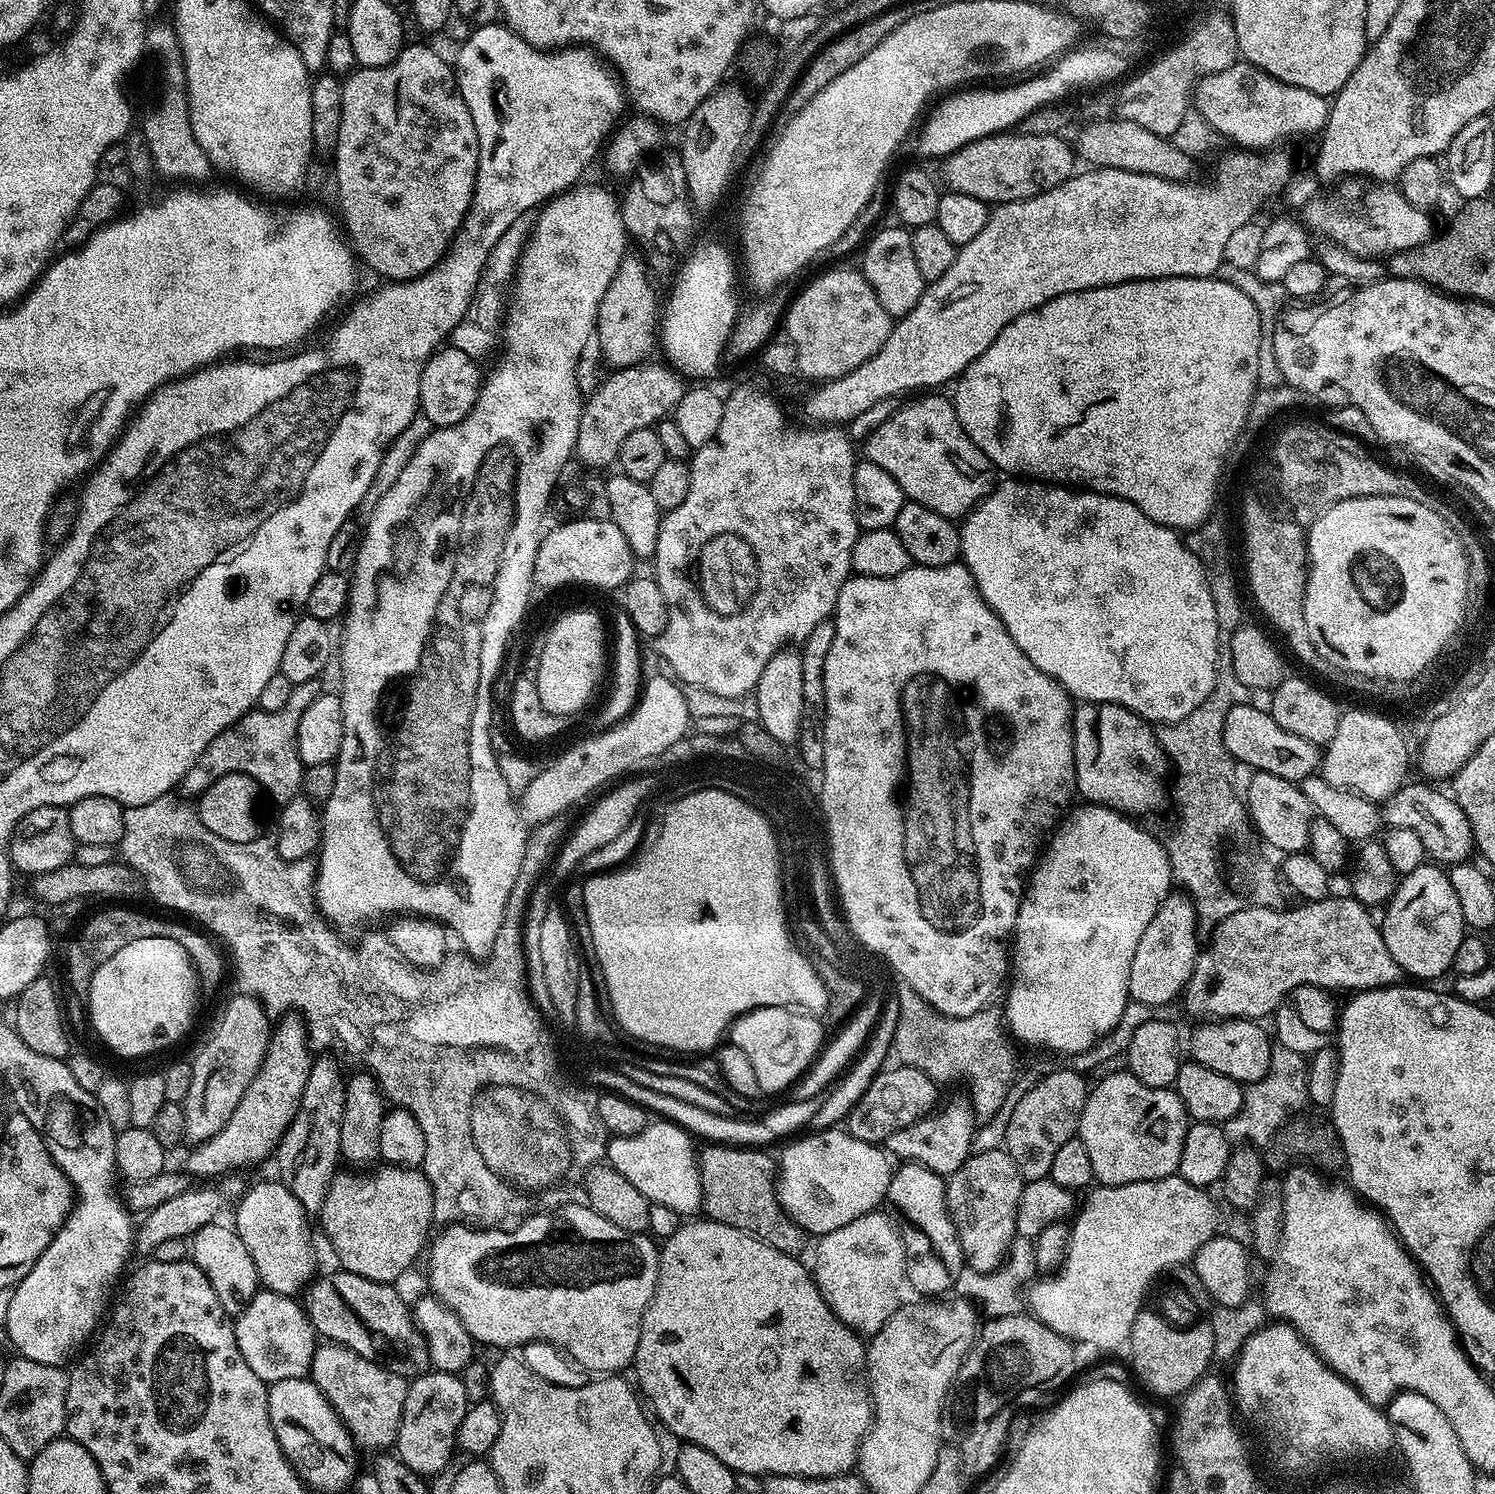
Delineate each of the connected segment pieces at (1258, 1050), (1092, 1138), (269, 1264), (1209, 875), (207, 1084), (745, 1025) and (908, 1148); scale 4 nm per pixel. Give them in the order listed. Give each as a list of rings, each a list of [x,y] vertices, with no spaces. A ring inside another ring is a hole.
[[[1216,1018],[1212,1024],[1204,1024],[1192,1032],[1191,1059],[1202,1066],[1210,1066],[1210,1070],[1218,1070],[1218,1074],[1226,1074],[1226,1078],[1236,1080],[1247,1086],[1258,1082],[1268,1072],[1272,1057],[1273,1041],[1259,1027],[1257,1021],[1243,1018]]]
[[[1121,1070],[1091,1085],[1078,1138],[1090,1153],[1093,1177],[1113,1188],[1177,1175],[1189,1123],[1188,1112],[1175,1090],[1151,1088],[1138,1082],[1131,1072]]]
[[[276,1178],[254,1185],[241,1198],[236,1208],[234,1227],[246,1250],[250,1250],[258,1278],[267,1291],[295,1297],[296,1292],[303,1293],[313,1283],[317,1275],[316,1256],[312,1253],[312,1232],[308,1229],[308,1220],[310,1216],[302,1202],[298,1202],[288,1187]]]
[[[1217,690],[1202,701],[1193,712],[1186,714],[1173,724],[1162,724],[1155,729],[1158,742],[1162,750],[1167,754],[1170,761],[1171,771],[1174,773],[1174,784],[1176,789],[1171,789],[1170,800],[1176,803],[1176,816],[1180,821],[1176,824],[1176,833],[1172,836],[1172,841],[1167,841],[1168,861],[1172,871],[1172,879],[1177,885],[1180,884],[1185,893],[1190,897],[1192,905],[1196,908],[1196,919],[1201,933],[1211,933],[1230,914],[1234,914],[1242,906],[1240,896],[1227,884],[1224,879],[1228,872],[1232,876],[1241,876],[1244,880],[1252,880],[1252,896],[1257,905],[1262,908],[1279,909],[1280,888],[1282,880],[1278,875],[1278,868],[1268,860],[1240,860],[1237,864],[1228,864],[1223,860],[1224,847],[1231,840],[1244,840],[1248,835],[1253,835],[1254,829],[1248,818],[1248,809],[1245,801],[1236,797],[1236,788],[1232,785],[1232,768],[1234,761],[1231,754],[1226,750],[1226,742],[1222,738],[1222,726],[1226,722],[1226,714],[1232,708],[1234,697],[1228,692]]]
[[[236,994],[224,1008],[224,1017],[216,1028],[216,1033],[204,1044],[204,1049],[191,1061],[192,1077],[190,1094],[184,1099],[186,1114],[186,1137],[192,1142],[203,1142],[214,1138],[218,1130],[230,1122],[234,1106],[242,1102],[246,1086],[258,1074],[272,1037],[273,1021],[268,1021],[265,1005],[253,996]]]
[[[782,1007],[756,1008],[733,1021],[729,1041],[747,1054],[763,1095],[789,1089],[813,1064],[826,1037],[819,1017]]]
[[[967,1107],[942,1108],[939,1109],[941,1112],[936,1120],[925,1118],[902,1130],[894,1130],[894,1134],[882,1142],[884,1151],[897,1161],[921,1164],[945,1178],[953,1176],[973,1155],[974,1119]]]

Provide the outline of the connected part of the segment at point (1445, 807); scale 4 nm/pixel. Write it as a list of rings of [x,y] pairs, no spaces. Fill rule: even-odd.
[[[1406,782],[1394,794],[1388,796],[1382,806],[1382,820],[1388,828],[1401,828],[1402,830],[1414,830],[1418,838],[1422,838],[1422,846],[1425,853],[1437,865],[1451,866],[1463,864],[1474,852],[1472,827],[1466,818],[1466,814],[1458,806],[1455,797],[1446,796],[1436,790],[1435,785],[1423,782]]]

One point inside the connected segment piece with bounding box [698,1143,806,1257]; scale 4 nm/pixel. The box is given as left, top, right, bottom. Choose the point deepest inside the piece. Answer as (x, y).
(739, 1185)

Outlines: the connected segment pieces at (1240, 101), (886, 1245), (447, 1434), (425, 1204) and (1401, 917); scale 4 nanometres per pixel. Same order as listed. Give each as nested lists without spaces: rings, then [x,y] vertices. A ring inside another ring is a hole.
[[[1238,62],[1221,72],[1215,72],[1200,79],[1194,89],[1194,108],[1223,136],[1225,141],[1233,140],[1233,145],[1244,150],[1266,150],[1266,134],[1274,134],[1280,142],[1291,138],[1282,130],[1292,130],[1292,138],[1298,138],[1298,130],[1312,134],[1312,122],[1326,123],[1329,101],[1310,90],[1290,86],[1269,72],[1247,62]]]
[[[883,1211],[867,1212],[862,1218],[854,1218],[846,1226],[834,1230],[830,1234],[819,1237],[816,1243],[816,1268],[814,1279],[816,1289],[822,1298],[832,1307],[836,1315],[846,1327],[857,1334],[875,1334],[893,1316],[900,1305],[913,1295],[912,1287],[906,1274],[906,1258],[904,1243],[896,1230],[893,1217],[883,1216]]]
[[[428,1370],[417,1376],[420,1377],[416,1381],[413,1379],[408,1386],[394,1452],[417,1475],[431,1478],[451,1462],[452,1451],[457,1451],[456,1435],[462,1426],[462,1418],[466,1418],[470,1401],[459,1375]]]
[[[387,1162],[379,1166],[381,1168],[372,1166],[367,1170],[352,1170],[356,1172],[341,1171],[333,1176],[318,1219],[329,1246],[336,1251],[336,1256],[340,1259],[339,1267],[343,1271],[370,1278],[379,1284],[392,1284],[419,1258],[420,1251],[422,1256],[429,1243],[428,1231],[434,1228],[434,1198],[430,1182],[423,1171]]]
[[[1432,862],[1420,864],[1412,872],[1403,873],[1404,880],[1395,885],[1384,912],[1384,924],[1379,925],[1390,958],[1398,962],[1401,973],[1417,976],[1420,982],[1436,982],[1440,975],[1451,969],[1454,954],[1464,941],[1466,925],[1458,894],[1450,886],[1450,878],[1443,867]]]

